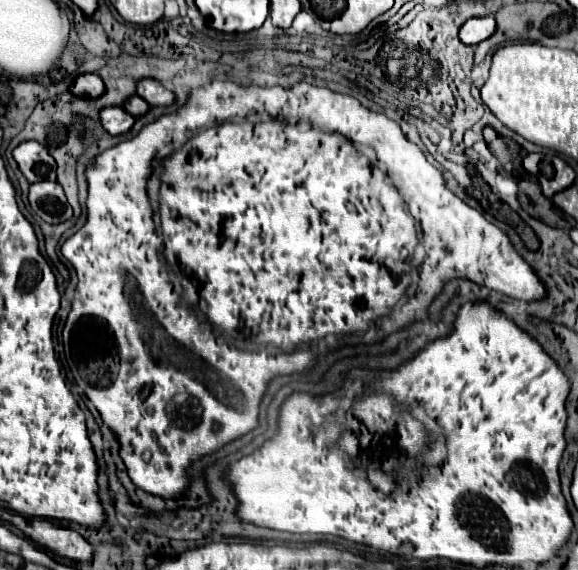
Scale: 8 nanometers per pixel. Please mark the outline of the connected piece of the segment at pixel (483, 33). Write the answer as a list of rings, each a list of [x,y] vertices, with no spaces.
[[[481,16],[481,18],[469,18],[461,30],[459,30],[459,38],[463,44],[475,46],[483,40],[487,40],[489,36],[495,34],[495,18],[493,16]]]

